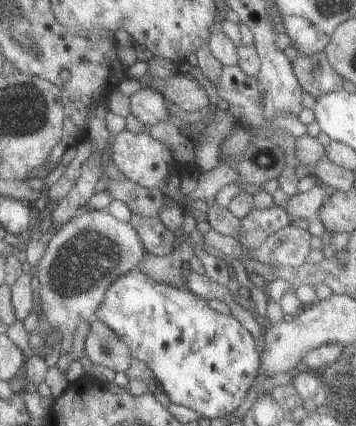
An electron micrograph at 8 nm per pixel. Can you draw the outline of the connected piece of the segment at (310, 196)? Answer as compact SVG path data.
M317 183L306 192L297 192L288 197L284 209L290 216L291 222L294 223L295 220L301 218L308 220L314 217L331 192L332 190L329 190L327 186Z

